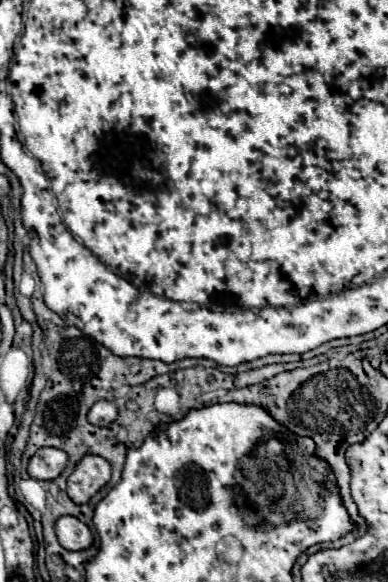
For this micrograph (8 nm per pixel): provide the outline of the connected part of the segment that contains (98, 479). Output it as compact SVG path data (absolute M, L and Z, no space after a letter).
M85 454L67 478L67 494L75 504L85 504L111 478L111 466L105 458Z

